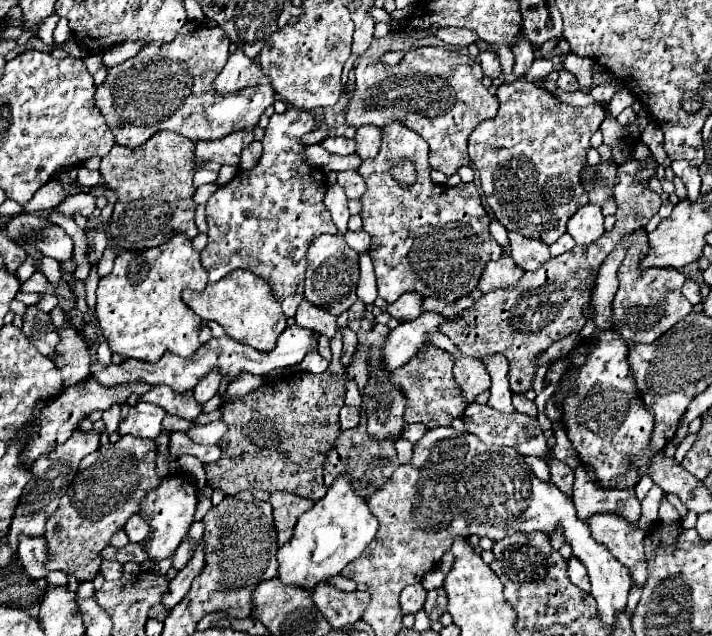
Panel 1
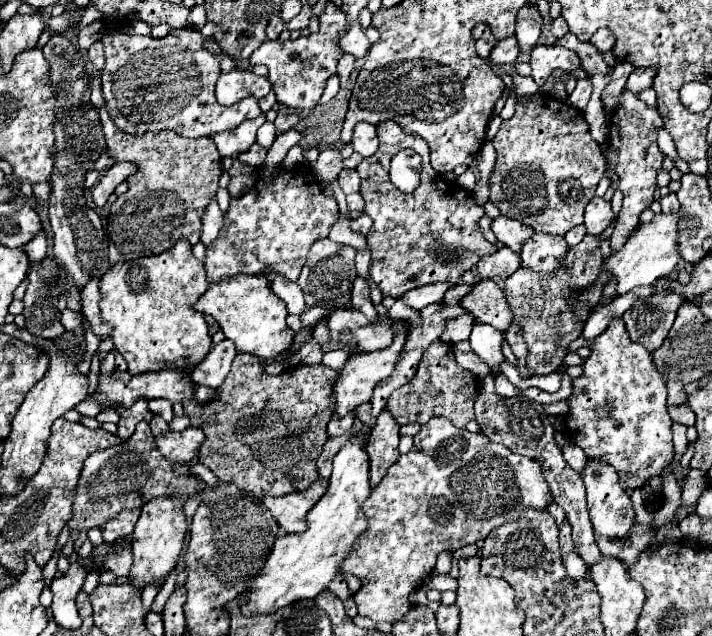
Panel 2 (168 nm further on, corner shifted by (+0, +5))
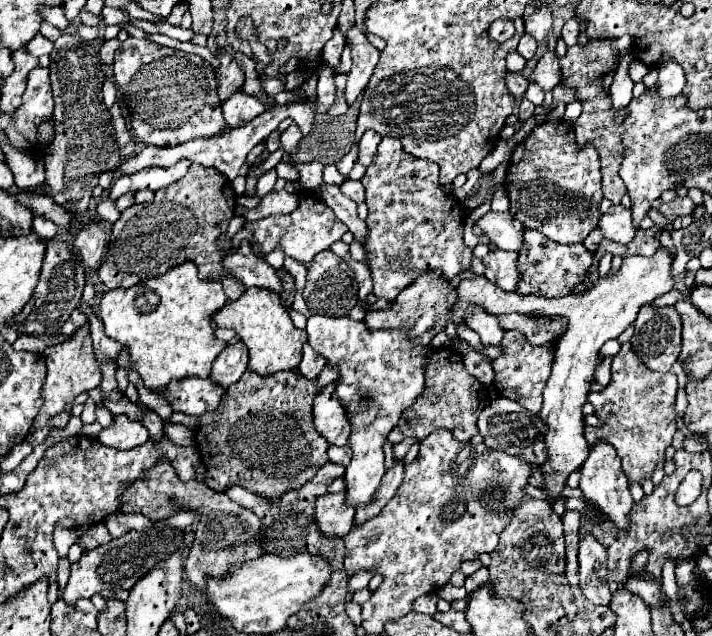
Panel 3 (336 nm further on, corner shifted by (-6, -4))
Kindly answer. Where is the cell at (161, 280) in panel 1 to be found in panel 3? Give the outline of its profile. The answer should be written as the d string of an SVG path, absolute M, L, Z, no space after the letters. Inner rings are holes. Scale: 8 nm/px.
M186 262L136 286L106 292L98 312L106 334L128 346L130 368L138 370L144 386L148 390L162 390L170 380L210 376L214 358L226 348L226 342L214 336L210 318L224 302L226 294L222 284L198 278L196 264Z

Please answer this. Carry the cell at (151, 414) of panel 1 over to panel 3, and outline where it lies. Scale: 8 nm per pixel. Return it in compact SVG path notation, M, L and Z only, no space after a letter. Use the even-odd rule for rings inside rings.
M116 416L112 428L104 428L98 436L104 446L116 450L130 450L148 440L148 430L140 420L130 420L128 416Z

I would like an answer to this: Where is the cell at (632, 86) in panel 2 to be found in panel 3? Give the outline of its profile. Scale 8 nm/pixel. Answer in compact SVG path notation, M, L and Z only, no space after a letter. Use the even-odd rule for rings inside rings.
M670 60L670 62L662 62L658 66L658 82L656 82L658 96L674 98L682 92L684 84L686 84L686 78L684 78L684 72L682 72L680 64L674 64Z

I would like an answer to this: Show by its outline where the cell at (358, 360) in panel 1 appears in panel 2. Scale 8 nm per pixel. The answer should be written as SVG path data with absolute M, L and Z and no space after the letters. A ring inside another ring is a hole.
M394 323L392 329L394 329L394 341L392 341L390 347L380 349L380 351L372 351L372 353L362 353L362 355L348 357L346 365L340 371L340 377L336 379L336 383L332 387L332 395L334 395L334 415L336 417L344 417L350 411L354 411L358 405L370 401L376 383L382 381L382 379L386 379L394 371L396 357L398 357L400 349L404 347L404 341L408 337L408 331L406 331L404 323Z

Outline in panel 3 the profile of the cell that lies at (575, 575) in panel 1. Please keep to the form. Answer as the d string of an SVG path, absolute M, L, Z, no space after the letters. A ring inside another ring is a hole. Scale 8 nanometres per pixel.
M574 510L574 512L566 512L562 516L562 522L564 522L564 536L566 536L566 544L572 546L578 542L578 530L580 530L580 514Z

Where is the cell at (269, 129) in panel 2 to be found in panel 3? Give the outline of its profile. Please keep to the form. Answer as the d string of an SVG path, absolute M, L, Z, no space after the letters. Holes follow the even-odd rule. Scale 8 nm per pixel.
M290 162L291 165L299 172L299 184L309 190L317 190L320 188L323 181L324 165L320 162L295 164Z

